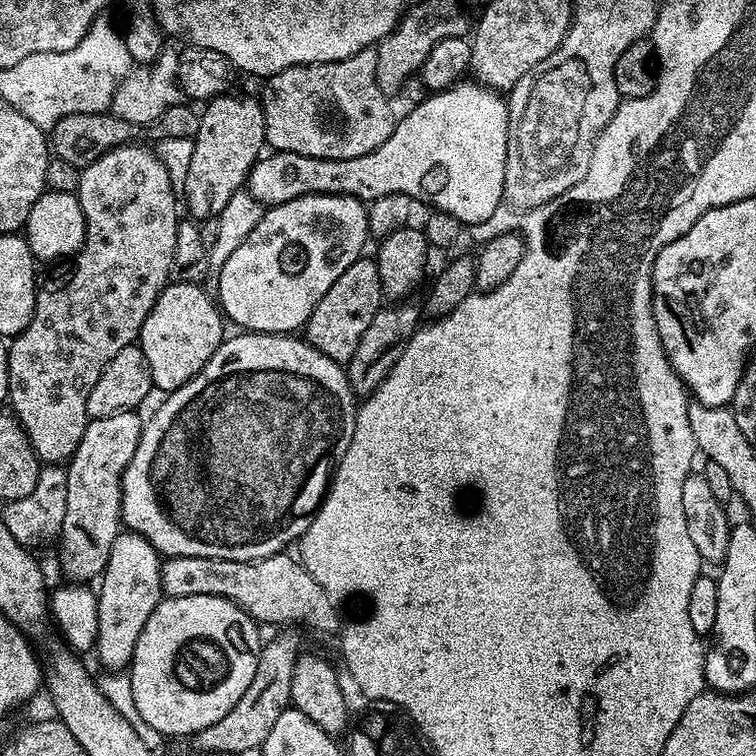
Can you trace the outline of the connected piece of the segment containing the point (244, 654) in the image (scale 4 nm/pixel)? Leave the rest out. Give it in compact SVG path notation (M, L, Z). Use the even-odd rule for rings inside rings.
M190 594L190 598L170 596L161 599L160 604L154 610L154 614L150 614L146 626L142 626L142 634L138 634L138 642L134 646L130 665L134 702L138 705L138 714L142 714L142 722L154 726L154 730L158 730L160 735L165 738L171 738L171 736L191 738L195 736L198 730L206 730L206 726L214 726L214 722L218 722L218 718L226 718L226 714L230 714L230 706L234 706L234 702L238 702L238 698L242 698L242 694L246 694L246 686L250 686L250 682L256 673L262 647L260 631L262 631L261 625L253 620L252 615L239 608L234 602L227 600L225 596Z

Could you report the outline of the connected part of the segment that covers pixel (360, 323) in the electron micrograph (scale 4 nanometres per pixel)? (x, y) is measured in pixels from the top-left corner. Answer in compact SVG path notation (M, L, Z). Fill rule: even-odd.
M361 258L354 261L322 294L322 302L314 306L307 324L302 329L303 339L308 341L314 350L326 354L334 362L347 365L350 358L354 358L354 349L358 347L358 342L362 334L366 334L366 326L370 326L370 321L374 314L378 314L382 307L382 293L380 290L380 279L378 278L378 266L375 259Z

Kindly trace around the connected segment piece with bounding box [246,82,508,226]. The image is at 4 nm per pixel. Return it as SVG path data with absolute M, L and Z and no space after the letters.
M461 82L455 84L453 88L447 88L445 92L438 92L428 95L421 104L409 107L409 112L397 119L396 128L390 134L390 138L386 138L386 142L382 142L382 146L378 146L378 150L370 150L370 154L362 154L362 158L350 158L349 160L339 160L338 158L310 158L302 154L294 154L293 152L277 152L261 155L256 164L248 172L246 181L246 190L254 198L258 198L260 203L265 206L275 206L277 204L285 204L294 198L302 198L303 196L354 196L358 200L371 202L382 198L382 194L406 194L414 202L420 200L424 204L429 204L429 209L445 212L454 218L460 220L461 225L479 226L482 222L493 219L497 215L496 207L502 204L504 200L504 183L506 182L506 146L508 145L508 102L501 93L494 92L490 88L485 88L483 84L475 82Z

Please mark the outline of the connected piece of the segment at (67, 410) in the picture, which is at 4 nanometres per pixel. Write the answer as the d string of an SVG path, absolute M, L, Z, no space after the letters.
M139 143L124 144L121 148L110 150L110 154L102 154L98 162L90 162L90 166L83 168L80 174L80 205L82 214L86 218L86 234L84 244L74 257L72 269L68 276L61 280L48 280L36 289L36 305L34 306L34 318L30 318L30 326L22 330L22 334L11 337L8 344L8 399L11 411L18 418L28 436L30 446L34 454L40 459L41 465L63 465L71 460L74 450L78 450L78 442L82 442L82 434L89 422L89 414L86 410L86 398L90 398L90 390L94 390L94 382L98 382L98 374L106 370L110 358L118 354L118 350L126 350L126 346L137 343L140 339L142 322L150 314L156 299L160 297L163 288L167 288L172 280L172 263L174 262L174 242L178 238L178 226L181 217L176 216L176 204L178 208L178 193L171 186L170 175L167 167L163 164L151 147L139 148Z

